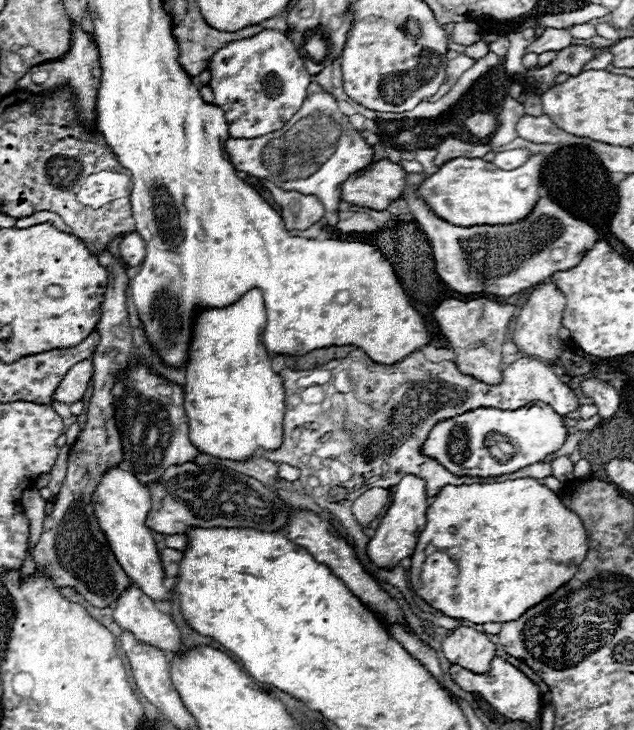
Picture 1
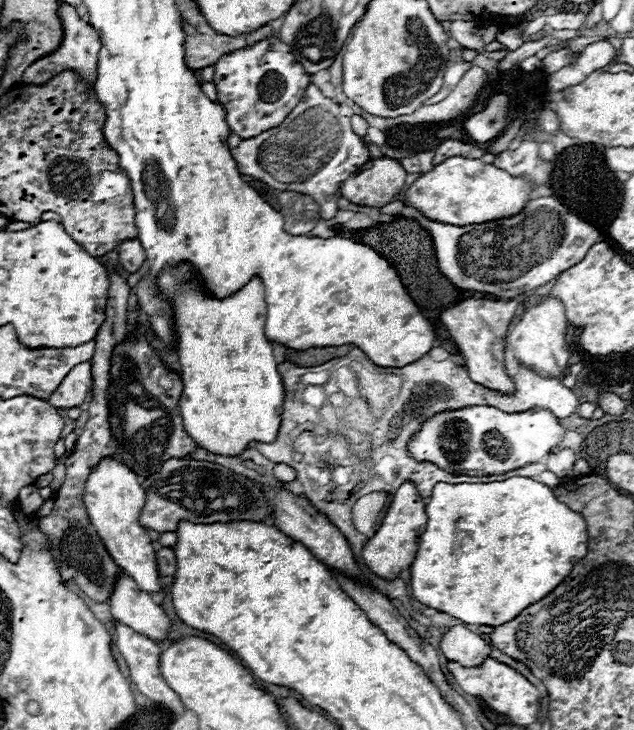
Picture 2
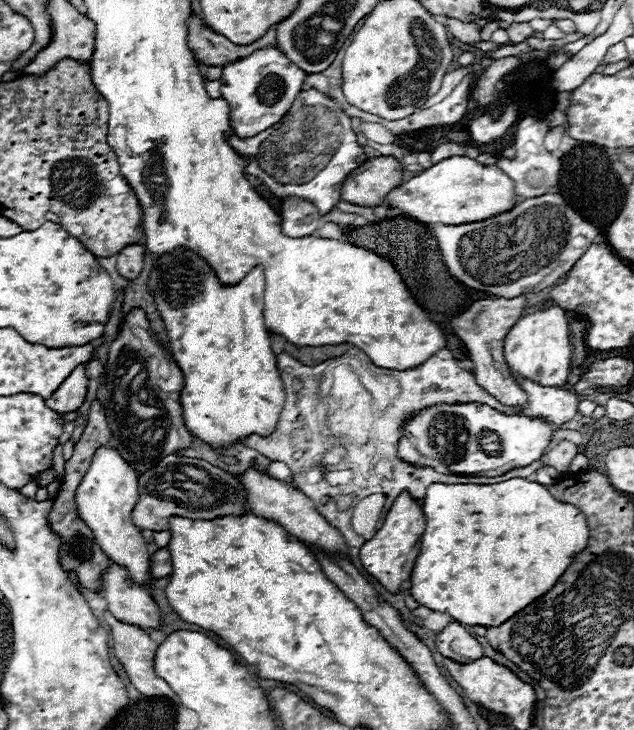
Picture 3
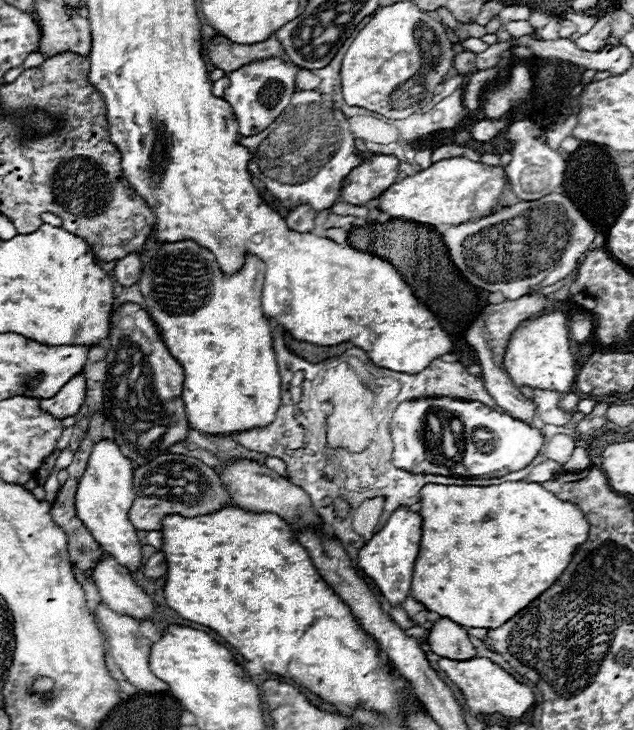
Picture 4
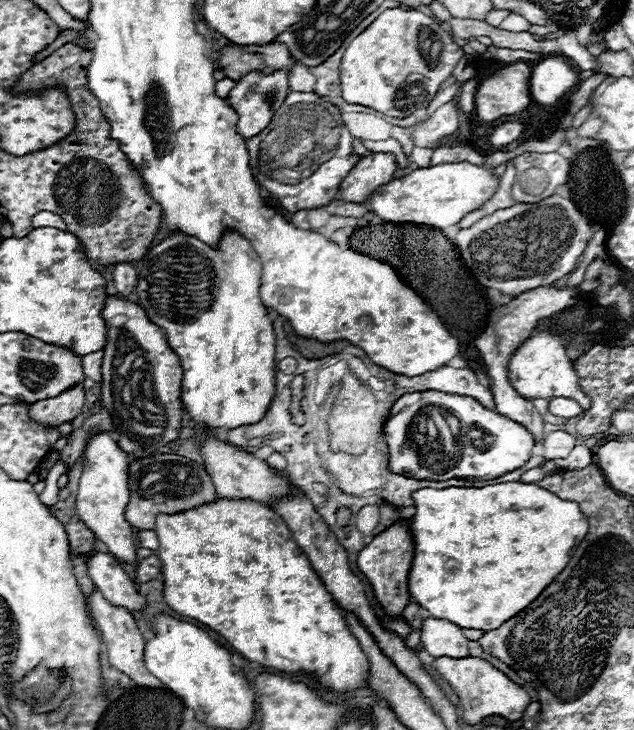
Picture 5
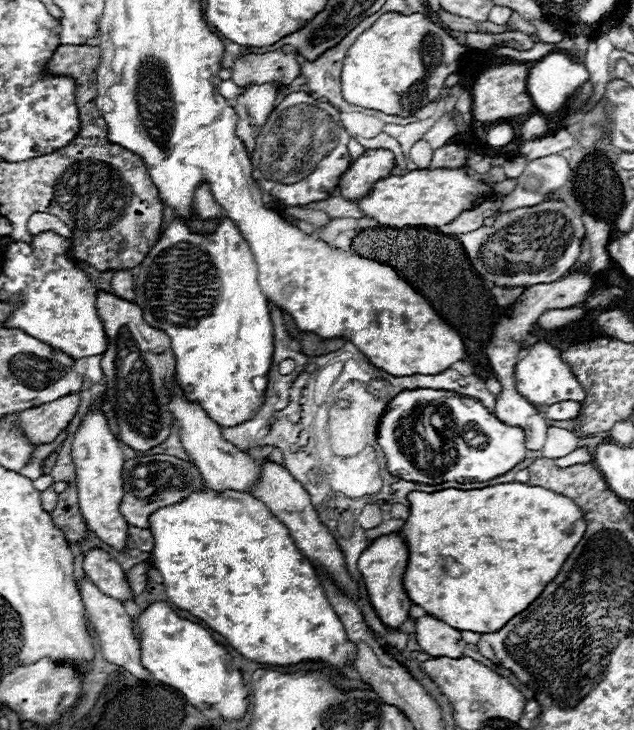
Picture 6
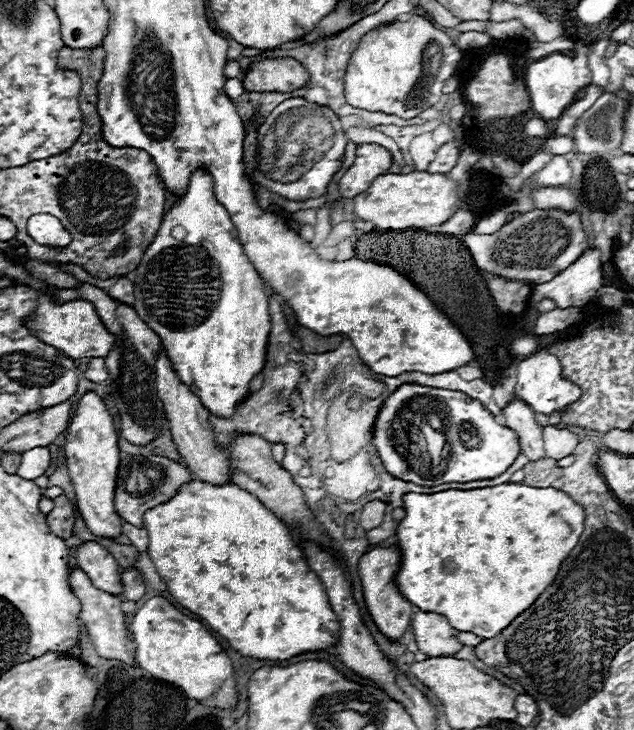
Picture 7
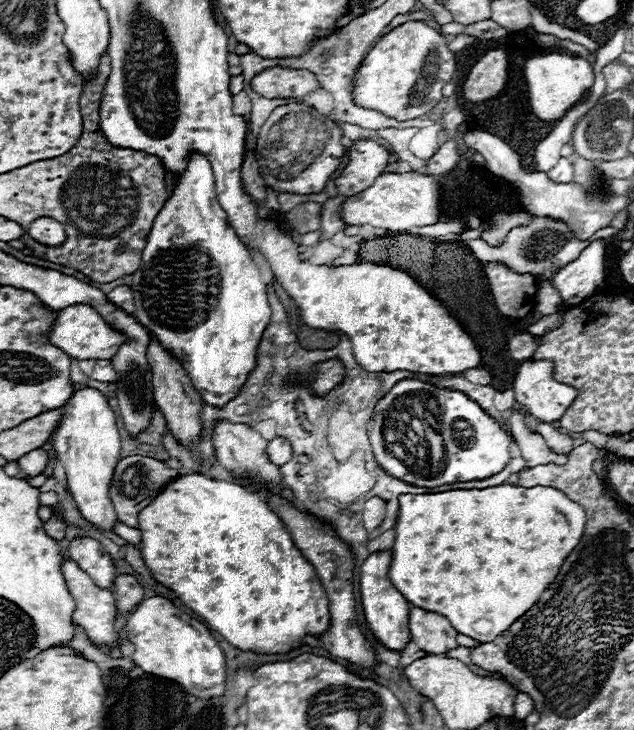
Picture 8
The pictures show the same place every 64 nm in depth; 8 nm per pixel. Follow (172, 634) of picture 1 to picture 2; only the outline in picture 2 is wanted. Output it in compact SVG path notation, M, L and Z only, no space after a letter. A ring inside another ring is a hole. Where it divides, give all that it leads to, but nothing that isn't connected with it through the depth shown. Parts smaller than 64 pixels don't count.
M124 572L114 582L114 590L108 598L112 616L132 630L152 638L164 640L170 630L170 618L160 606L154 604L152 596L136 586L136 582Z

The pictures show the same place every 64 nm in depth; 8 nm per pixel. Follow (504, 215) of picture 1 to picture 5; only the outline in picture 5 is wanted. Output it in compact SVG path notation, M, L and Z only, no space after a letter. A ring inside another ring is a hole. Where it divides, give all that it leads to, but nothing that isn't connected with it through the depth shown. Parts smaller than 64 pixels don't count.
M470 162L460 164L438 164L430 168L418 168L402 178L394 178L380 186L372 196L366 198L368 210L390 224L428 224L446 228L458 224L468 212L480 208L498 190L498 178L484 166Z

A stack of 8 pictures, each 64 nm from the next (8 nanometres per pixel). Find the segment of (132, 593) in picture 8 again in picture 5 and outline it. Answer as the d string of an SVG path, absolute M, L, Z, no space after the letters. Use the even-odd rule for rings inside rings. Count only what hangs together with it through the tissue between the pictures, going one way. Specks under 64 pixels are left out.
M150 556L150 558L144 558L142 562L138 562L136 566L136 584L144 584L148 580L154 580L158 574L160 574L160 560L158 556Z

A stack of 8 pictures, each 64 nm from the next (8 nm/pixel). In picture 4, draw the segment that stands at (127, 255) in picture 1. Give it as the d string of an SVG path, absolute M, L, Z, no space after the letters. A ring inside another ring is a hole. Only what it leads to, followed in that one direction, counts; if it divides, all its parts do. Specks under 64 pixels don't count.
M128 254L122 260L116 260L114 278L124 288L136 284L138 278L140 278L140 256L138 254Z

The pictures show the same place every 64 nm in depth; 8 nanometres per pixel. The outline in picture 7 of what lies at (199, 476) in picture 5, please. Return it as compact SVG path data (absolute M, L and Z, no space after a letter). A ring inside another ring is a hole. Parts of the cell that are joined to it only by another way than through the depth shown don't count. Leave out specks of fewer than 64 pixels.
M128 456L120 460L120 466L118 466L118 478L116 478L116 490L114 490L116 512L124 522L136 528L142 528L144 512L168 500L176 492L176 488L188 480L192 480L190 472L184 466L176 464L174 460L168 460L162 456Z

